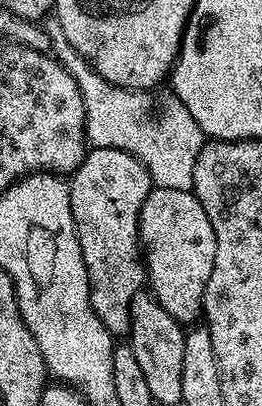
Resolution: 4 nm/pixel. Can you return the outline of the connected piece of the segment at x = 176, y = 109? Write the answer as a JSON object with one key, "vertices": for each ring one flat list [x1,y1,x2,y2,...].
{"vertices":[[56,20,47,21,44,29,50,38,53,57,74,77,76,88,80,90,87,143,96,150,116,148,136,156,157,188,176,188,176,192,193,191,192,172,196,168,196,156,204,145,204,135,200,124,192,120,192,112,188,112,178,98,167,96,162,102,162,118,150,118,154,102,149,93,124,90,104,80,104,76,100,76,78,55,76,48,68,44]]}

